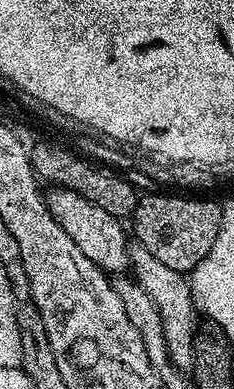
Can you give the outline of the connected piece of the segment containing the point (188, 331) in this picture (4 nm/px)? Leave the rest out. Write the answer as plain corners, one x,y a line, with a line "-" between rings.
140,245
134,246
129,253
131,275
144,298
155,301
155,309
159,309
159,317
163,321
163,341
167,341
167,353
170,361
180,369
189,373
195,361
195,341
199,330
199,312
193,305
193,291
189,287
189,279
175,269
163,265
156,257
151,257
147,249

